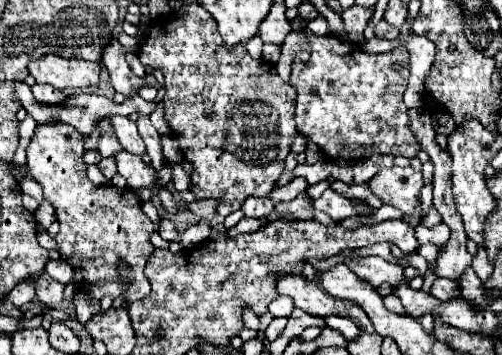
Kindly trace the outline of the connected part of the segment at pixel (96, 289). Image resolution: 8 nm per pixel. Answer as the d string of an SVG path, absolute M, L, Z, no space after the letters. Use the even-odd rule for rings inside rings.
M37 125L27 149L27 173L43 187L43 197L55 207L61 225L55 241L67 263L75 265L75 287L79 293L101 299L105 295L117 297L133 286L133 299L147 297L151 285L143 267L153 253L149 241L153 233L151 219L141 211L141 199L131 189L115 189L113 185L93 185L87 177L87 163L83 163L83 137L71 125ZM119 263L130 267L129 285L119 279Z

